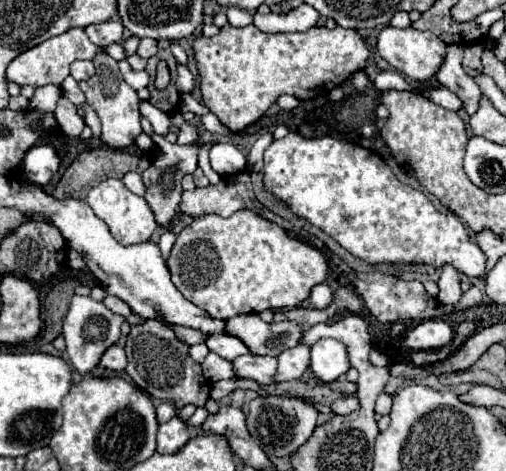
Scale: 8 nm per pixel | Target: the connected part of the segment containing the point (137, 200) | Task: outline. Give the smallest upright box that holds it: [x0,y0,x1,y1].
[87,178,157,244]

